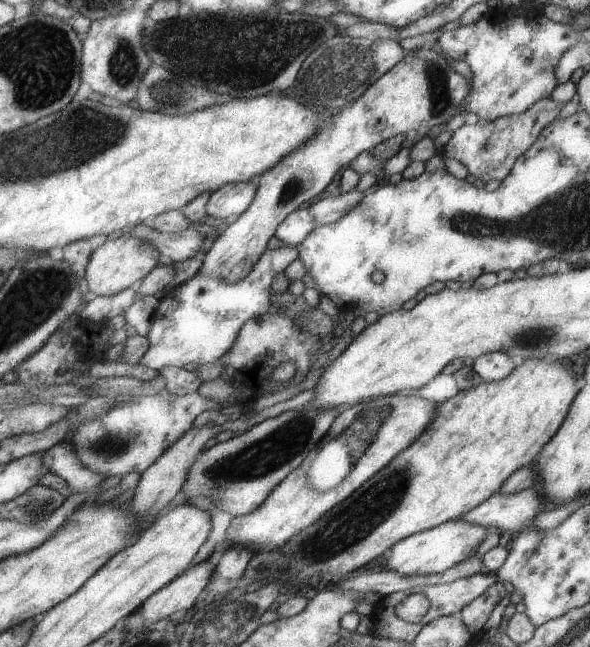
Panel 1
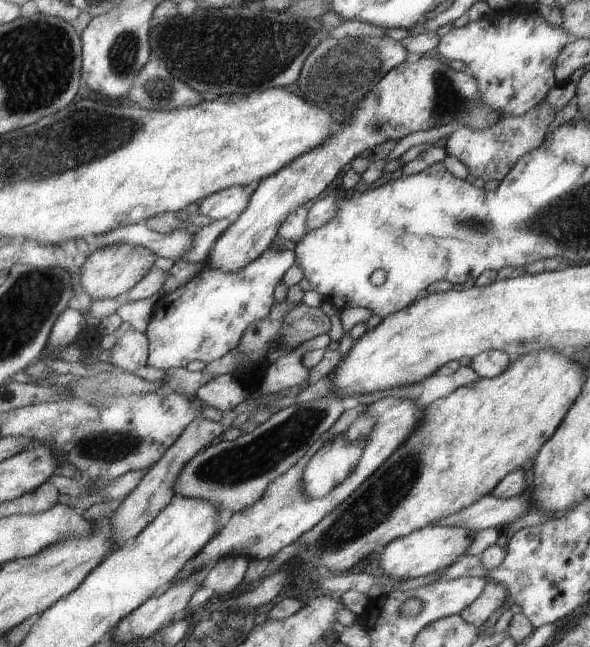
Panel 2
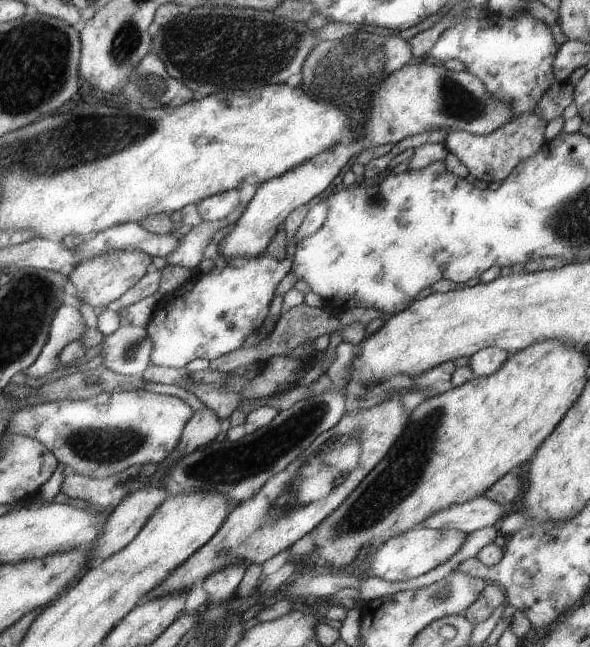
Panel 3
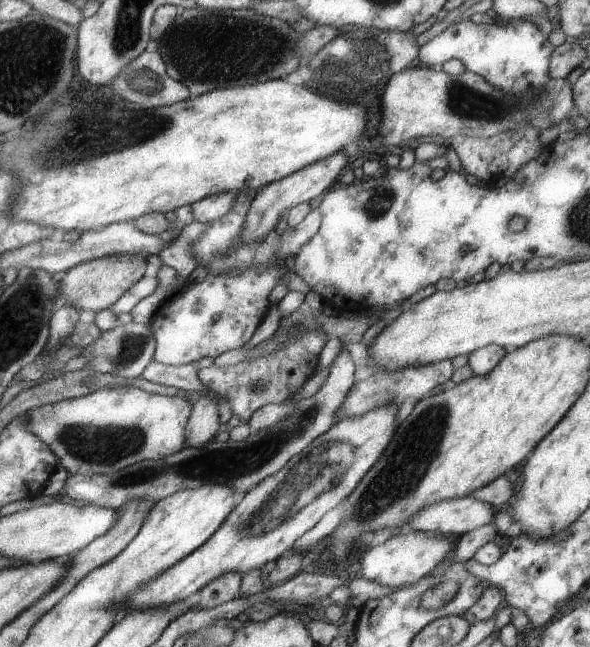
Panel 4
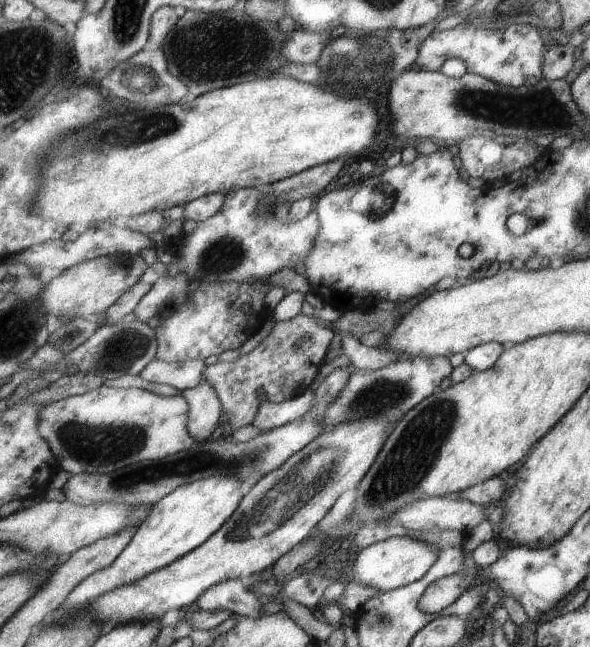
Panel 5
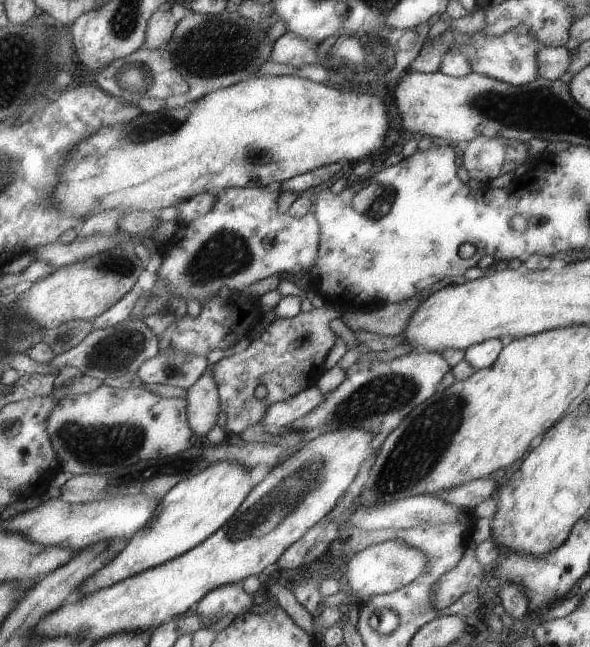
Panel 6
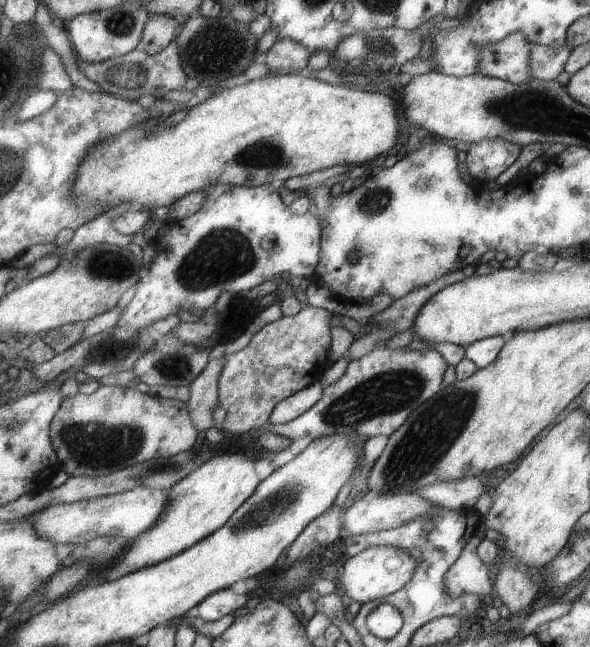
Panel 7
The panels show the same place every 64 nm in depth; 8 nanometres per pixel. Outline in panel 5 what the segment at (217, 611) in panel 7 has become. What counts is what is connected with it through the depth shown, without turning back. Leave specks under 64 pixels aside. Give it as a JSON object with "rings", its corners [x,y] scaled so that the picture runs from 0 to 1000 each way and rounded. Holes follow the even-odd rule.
{"rings":[[[386,895],[351,909],[334,924],[334,938],[341,944],[381,943],[392,949],[436,957],[446,946],[436,921],[415,909],[415,900],[405,895]]]}

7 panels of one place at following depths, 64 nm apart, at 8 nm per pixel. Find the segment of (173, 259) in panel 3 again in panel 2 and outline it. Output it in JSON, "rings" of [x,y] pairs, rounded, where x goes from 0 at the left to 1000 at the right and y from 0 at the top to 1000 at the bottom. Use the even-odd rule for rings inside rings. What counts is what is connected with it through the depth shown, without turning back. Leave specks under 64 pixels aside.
{"rings":[[[722,82],[710,87],[695,88],[683,93],[680,99],[659,107],[646,124],[641,124],[629,136],[629,142],[608,158],[605,170],[595,173],[595,182],[588,182],[588,192],[576,195],[575,204],[554,213],[547,223],[534,226],[531,232],[520,232],[517,238],[503,241],[469,266],[456,269],[439,278],[436,289],[424,300],[422,312],[415,325],[395,337],[373,337],[363,340],[358,346],[341,351],[339,357],[327,362],[322,383],[307,396],[312,403],[342,405],[351,400],[347,413],[358,417],[375,417],[375,420],[402,420],[432,399],[442,396],[442,391],[453,385],[459,374],[469,369],[469,355],[473,348],[510,315],[520,309],[534,306],[554,286],[568,277],[568,272],[578,266],[578,260],[608,241],[615,232],[639,226],[654,216],[678,216],[697,204],[708,201],[725,201],[753,192],[768,192],[775,199],[781,195],[795,195],[805,201],[829,198],[832,192],[847,182],[842,173],[836,173],[829,164],[822,164],[812,155],[812,139],[805,122],[798,121],[795,111],[775,111],[768,108],[756,93],[747,91],[739,82]]]}

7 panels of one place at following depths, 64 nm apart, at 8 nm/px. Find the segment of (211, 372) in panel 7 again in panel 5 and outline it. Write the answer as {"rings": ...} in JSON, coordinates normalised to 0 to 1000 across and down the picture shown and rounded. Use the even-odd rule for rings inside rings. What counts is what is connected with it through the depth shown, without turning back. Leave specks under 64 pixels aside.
{"rings":[[[342,586],[327,601],[307,604],[303,611],[310,612],[317,621],[315,665],[319,671],[332,685],[353,680],[371,655],[376,640],[373,618],[368,617],[361,600],[356,600],[356,595]]]}

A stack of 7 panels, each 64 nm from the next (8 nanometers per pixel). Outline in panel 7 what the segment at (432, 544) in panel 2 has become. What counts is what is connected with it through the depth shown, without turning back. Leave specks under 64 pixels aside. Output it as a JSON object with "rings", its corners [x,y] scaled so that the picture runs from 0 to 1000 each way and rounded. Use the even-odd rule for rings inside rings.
{"rings":[[[659,844],[627,845],[588,862],[578,892],[573,893],[585,926],[608,935],[649,926],[685,907],[705,881],[705,867],[685,852]]]}

